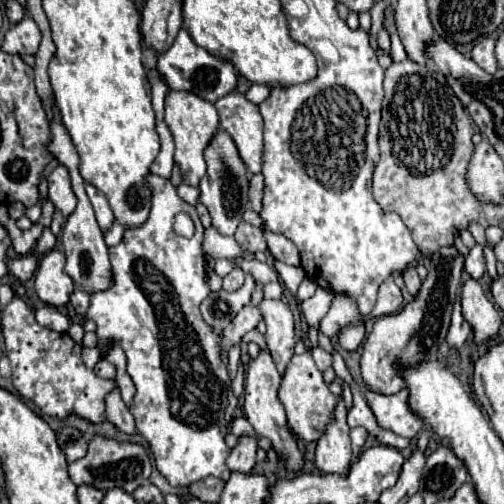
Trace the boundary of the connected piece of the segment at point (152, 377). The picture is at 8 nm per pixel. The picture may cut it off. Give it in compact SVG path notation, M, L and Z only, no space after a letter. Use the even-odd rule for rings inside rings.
M147 174L145 178L151 186L151 212L145 224L127 228L123 242L109 248L109 260L113 264L113 288L109 292L93 292L87 318L97 324L99 348L103 350L107 342L117 340L127 354L127 374L137 386L137 394L131 404L131 414L135 418L137 430L149 442L155 466L173 486L189 486L207 476L217 476L227 480L229 468L225 464L229 456L229 446L225 444L227 426L233 418L237 398L231 404L231 380L227 376L227 366L219 358L219 336L203 322L199 304L209 296L205 252L203 252L203 226L195 212L195 206L183 202L177 196L175 186L161 176ZM179 212L185 212L193 224L193 238L183 238L175 234L173 222Z

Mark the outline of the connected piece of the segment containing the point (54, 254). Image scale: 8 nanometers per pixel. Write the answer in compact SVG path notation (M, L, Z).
M51 250L41 258L39 272L35 274L35 292L37 296L59 308L69 302L69 296L73 292L75 284L69 280L69 274L65 272L65 254L59 250Z

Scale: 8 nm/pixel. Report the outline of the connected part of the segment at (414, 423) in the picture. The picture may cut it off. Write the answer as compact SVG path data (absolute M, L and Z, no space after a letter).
M401 388L401 392L393 396L381 396L379 392L367 390L365 398L383 428L405 438L415 438L423 430L425 422L407 404L409 388Z

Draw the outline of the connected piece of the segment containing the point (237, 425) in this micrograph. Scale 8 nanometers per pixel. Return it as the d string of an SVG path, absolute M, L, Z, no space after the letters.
M239 416L239 418L233 418L231 422L231 430L235 436L241 436L241 434L249 434L249 436L257 436L251 428L251 424L245 420L245 416Z

